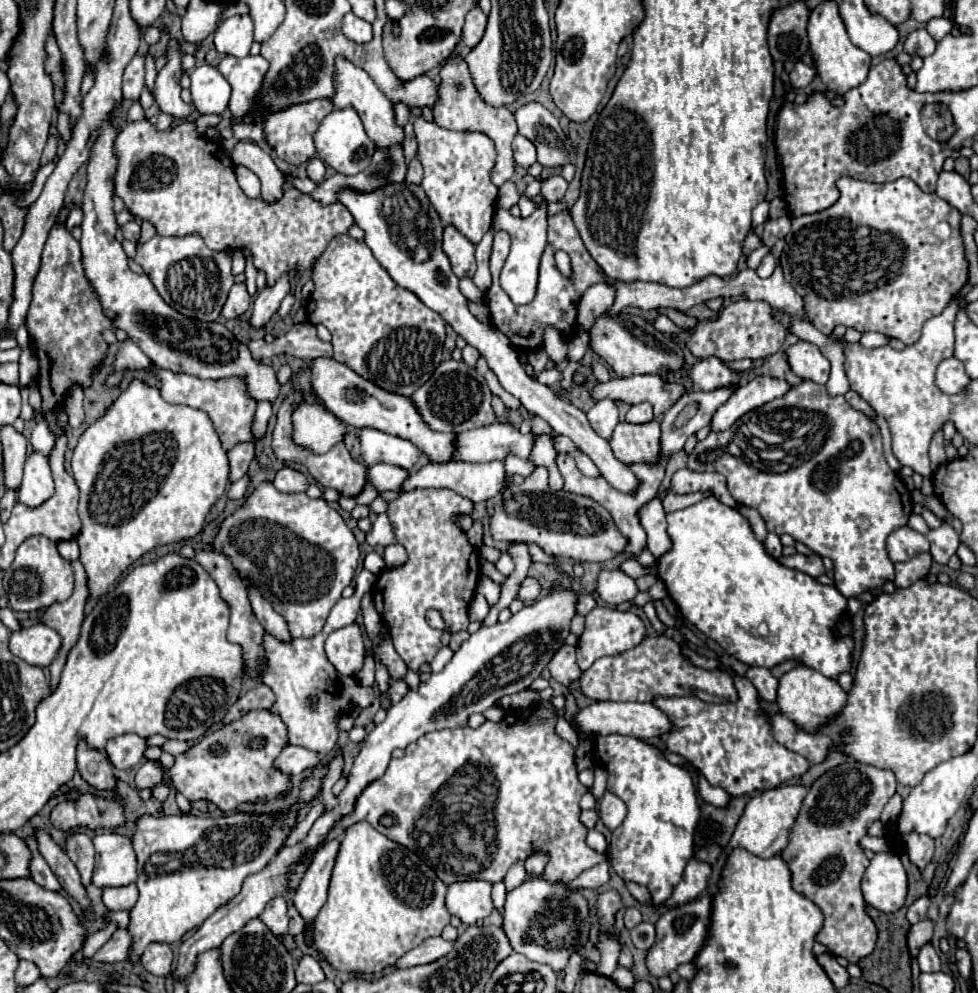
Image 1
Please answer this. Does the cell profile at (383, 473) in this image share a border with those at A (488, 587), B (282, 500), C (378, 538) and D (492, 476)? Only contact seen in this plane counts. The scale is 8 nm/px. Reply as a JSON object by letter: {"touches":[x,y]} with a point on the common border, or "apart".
{"A":"apart","B":"apart","C":"apart","D":{"touches":[403,481]}}

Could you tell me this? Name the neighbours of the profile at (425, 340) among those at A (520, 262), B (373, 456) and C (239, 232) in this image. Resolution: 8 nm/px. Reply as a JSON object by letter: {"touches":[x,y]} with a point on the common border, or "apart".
{"A":"apart","B":"apart","C":{"touches":[326,246]}}

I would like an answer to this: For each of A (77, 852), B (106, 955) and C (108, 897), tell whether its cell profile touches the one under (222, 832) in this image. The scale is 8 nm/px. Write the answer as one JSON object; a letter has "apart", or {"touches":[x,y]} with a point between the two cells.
{"A":"apart","B":{"touches":[130,942]},"C":{"touches":[137,897]}}

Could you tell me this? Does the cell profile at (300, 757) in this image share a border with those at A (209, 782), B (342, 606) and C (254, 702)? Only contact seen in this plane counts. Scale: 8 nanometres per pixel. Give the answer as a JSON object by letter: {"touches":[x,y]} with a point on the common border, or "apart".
{"A":{"touches":[277,767]},"B":{"touches":[306,748]},"C":"apart"}

